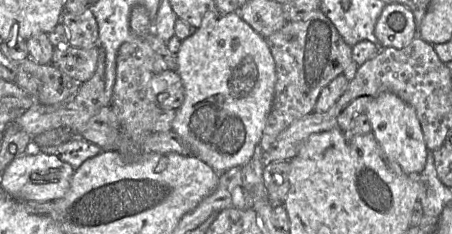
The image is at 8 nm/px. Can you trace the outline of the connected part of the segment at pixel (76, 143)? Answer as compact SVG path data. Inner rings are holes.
M74 136L67 142L57 146L38 146L32 140L23 154L45 153L57 156L61 161L71 165L76 171L87 159L96 156L102 149L85 140L82 136Z

